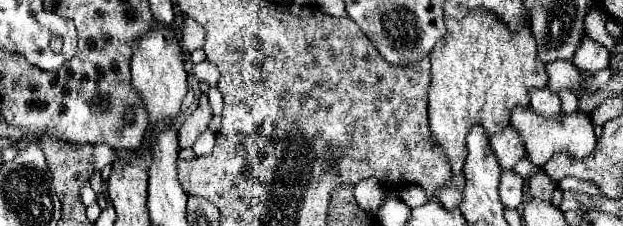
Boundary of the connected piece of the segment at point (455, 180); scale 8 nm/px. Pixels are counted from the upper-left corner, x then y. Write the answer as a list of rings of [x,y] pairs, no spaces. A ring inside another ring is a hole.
[[[454,174],[450,184],[442,186],[438,190],[438,200],[442,202],[442,206],[446,206],[448,210],[454,210],[460,206],[462,202],[462,188],[464,188],[464,174]]]

